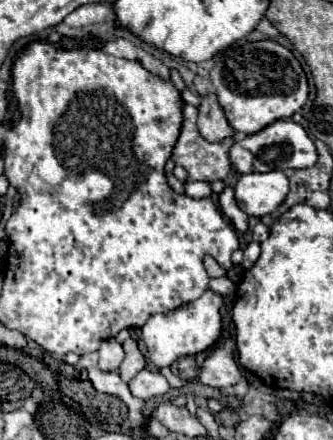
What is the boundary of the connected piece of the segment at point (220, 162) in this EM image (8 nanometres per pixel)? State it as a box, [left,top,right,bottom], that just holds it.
[173,104,235,182]

